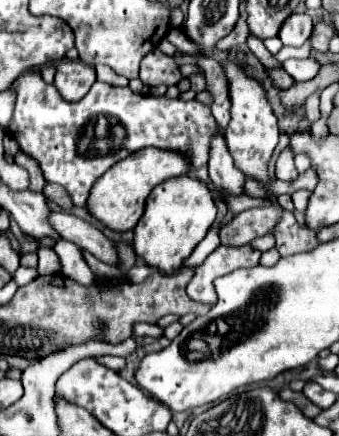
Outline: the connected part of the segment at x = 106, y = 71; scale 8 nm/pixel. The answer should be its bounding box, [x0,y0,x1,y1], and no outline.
[95,65,129,87]

